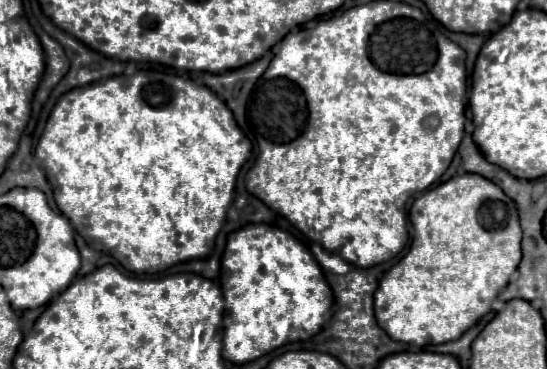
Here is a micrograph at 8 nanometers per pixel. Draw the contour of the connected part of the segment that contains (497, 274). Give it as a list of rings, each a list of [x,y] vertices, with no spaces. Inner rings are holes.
[[[478,174],[454,176],[448,182],[426,190],[414,200],[410,210],[410,222],[414,226],[410,252],[382,278],[374,294],[374,314],[380,328],[384,328],[392,340],[416,346],[444,344],[460,338],[486,312],[490,312],[494,298],[518,268],[522,258],[518,210],[502,188]]]

